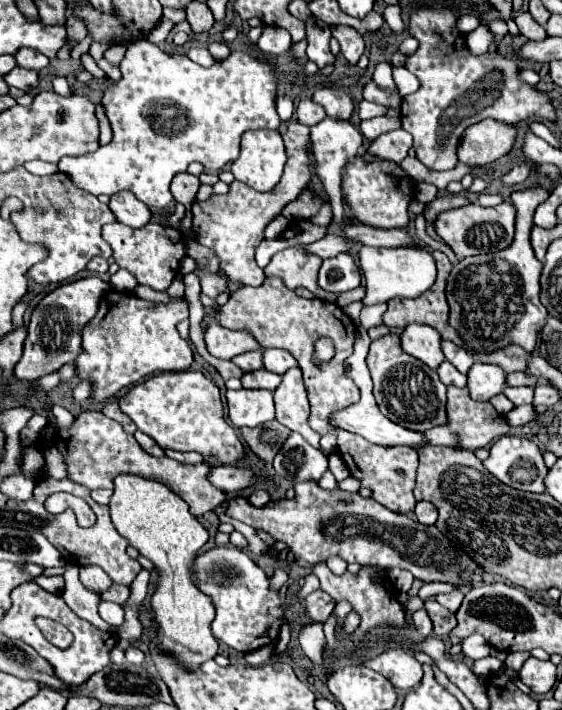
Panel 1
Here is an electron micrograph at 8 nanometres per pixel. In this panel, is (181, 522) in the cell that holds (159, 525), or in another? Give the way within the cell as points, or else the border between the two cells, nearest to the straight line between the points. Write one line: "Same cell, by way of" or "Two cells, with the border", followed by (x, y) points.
Same cell, by way of (170, 517)

